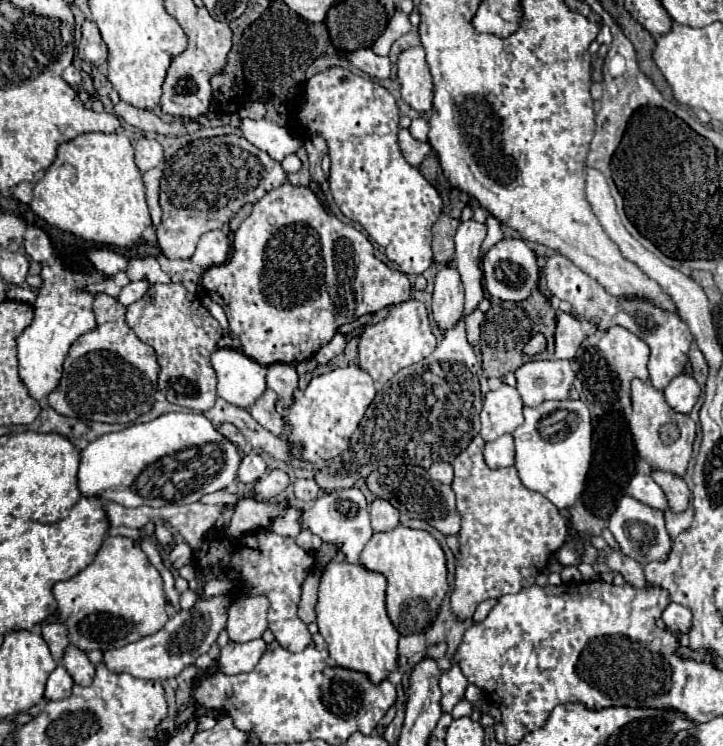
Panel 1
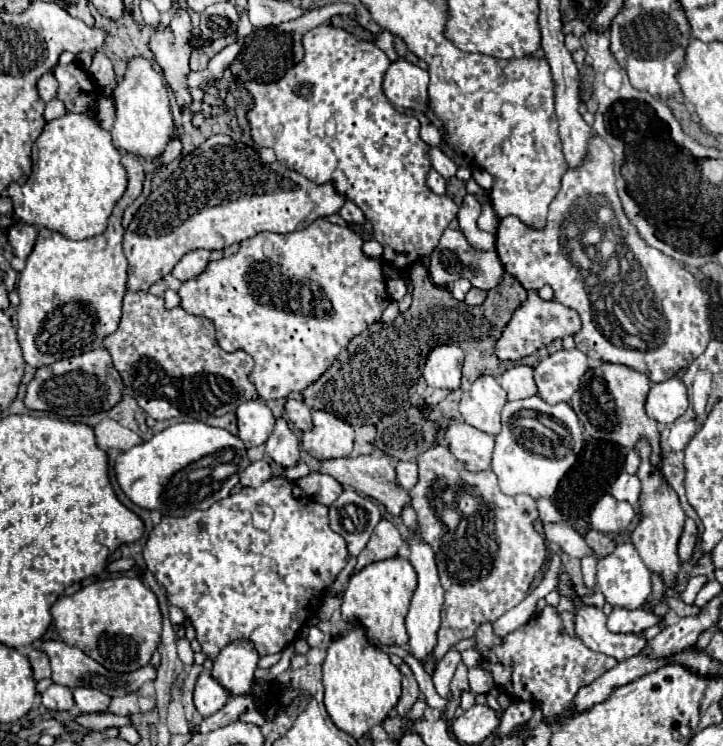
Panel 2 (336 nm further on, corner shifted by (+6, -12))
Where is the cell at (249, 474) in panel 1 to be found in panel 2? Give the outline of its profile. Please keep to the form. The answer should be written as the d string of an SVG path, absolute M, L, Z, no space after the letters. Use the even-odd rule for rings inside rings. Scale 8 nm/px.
M260 460L260 462L252 462L242 474L240 474L240 484L242 486L250 486L250 488L258 488L262 482L266 482L272 476L272 470L268 466L268 462Z

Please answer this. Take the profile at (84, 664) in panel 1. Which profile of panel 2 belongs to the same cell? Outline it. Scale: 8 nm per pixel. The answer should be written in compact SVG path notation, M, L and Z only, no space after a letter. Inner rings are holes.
M78 686L72 690L74 694L74 702L80 708L80 712L84 714L92 714L92 712L104 712L110 704L110 696L106 696L100 690L88 688L88 686Z

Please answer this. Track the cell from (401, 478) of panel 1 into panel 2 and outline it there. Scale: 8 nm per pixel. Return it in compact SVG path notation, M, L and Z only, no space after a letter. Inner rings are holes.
M368 454L368 456L356 456L356 458L338 458L338 460L322 460L320 472L330 474L336 478L342 486L352 486L354 490L362 492L368 498L374 498L380 502L388 514L400 518L404 506L410 506L410 492L404 490L396 480L396 468L394 462L384 454Z

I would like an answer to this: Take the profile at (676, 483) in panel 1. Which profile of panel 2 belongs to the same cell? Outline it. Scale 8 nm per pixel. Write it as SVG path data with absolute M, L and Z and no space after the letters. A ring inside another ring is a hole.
M686 518L686 524L684 524L684 532L680 536L680 542L678 542L678 554L680 554L680 560L682 562L688 562L690 556L692 556L692 550L694 550L694 544L696 544L696 524L692 518Z

